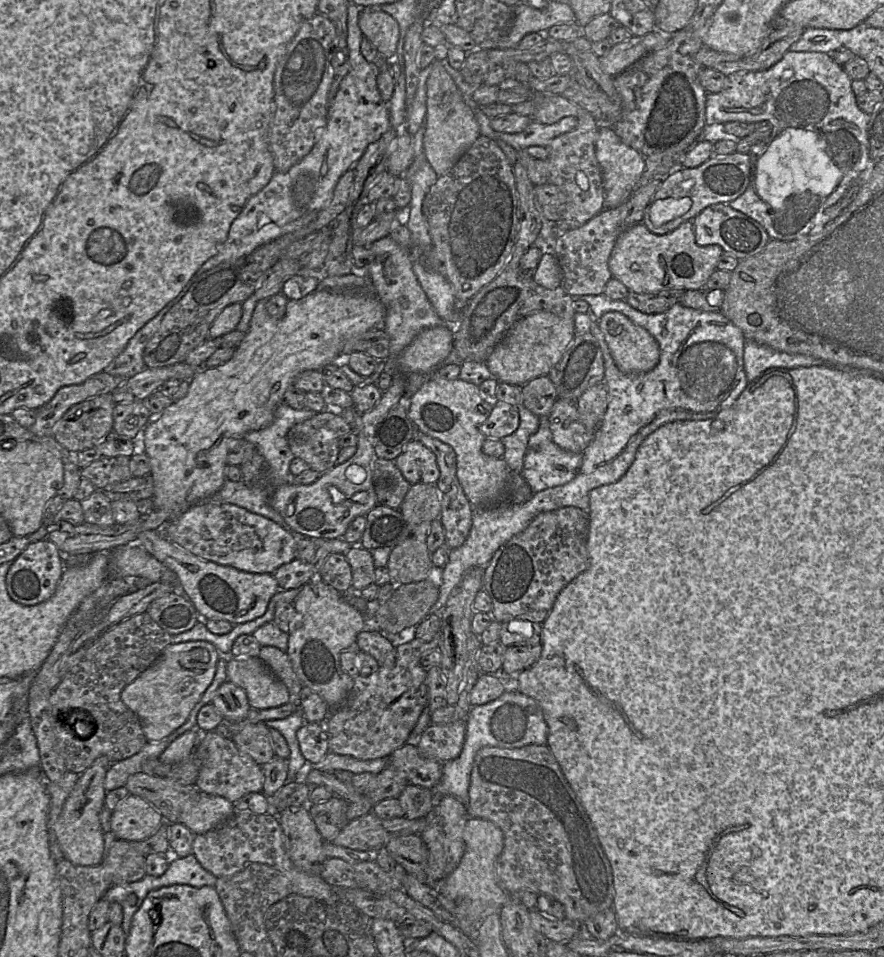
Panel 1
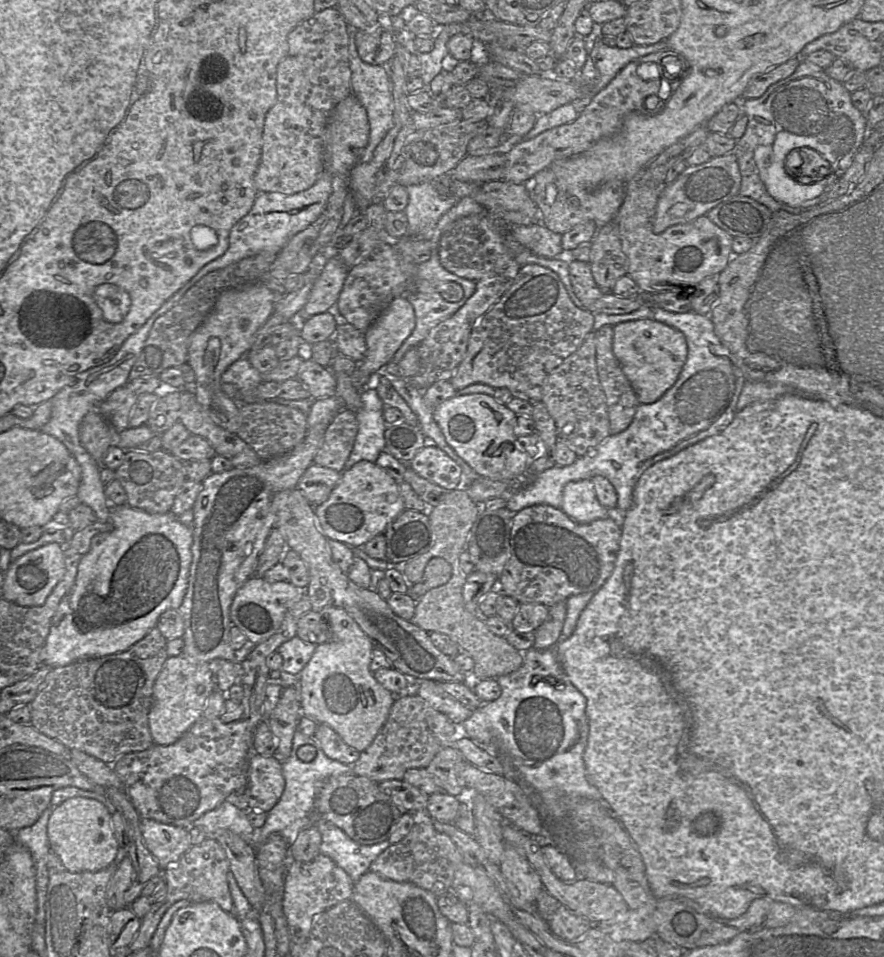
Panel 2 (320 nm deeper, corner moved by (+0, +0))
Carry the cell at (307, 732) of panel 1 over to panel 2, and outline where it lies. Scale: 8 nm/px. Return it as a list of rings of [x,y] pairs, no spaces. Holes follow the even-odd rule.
[[[318,724],[313,738],[320,744],[324,754],[345,765],[353,765],[360,752],[346,745],[340,736],[328,725]]]

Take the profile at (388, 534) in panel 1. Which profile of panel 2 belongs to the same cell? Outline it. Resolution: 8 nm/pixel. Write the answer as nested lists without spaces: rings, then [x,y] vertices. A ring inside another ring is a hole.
[[[403,510],[383,532],[386,559],[399,564],[428,551],[432,546],[432,530],[425,512]]]

